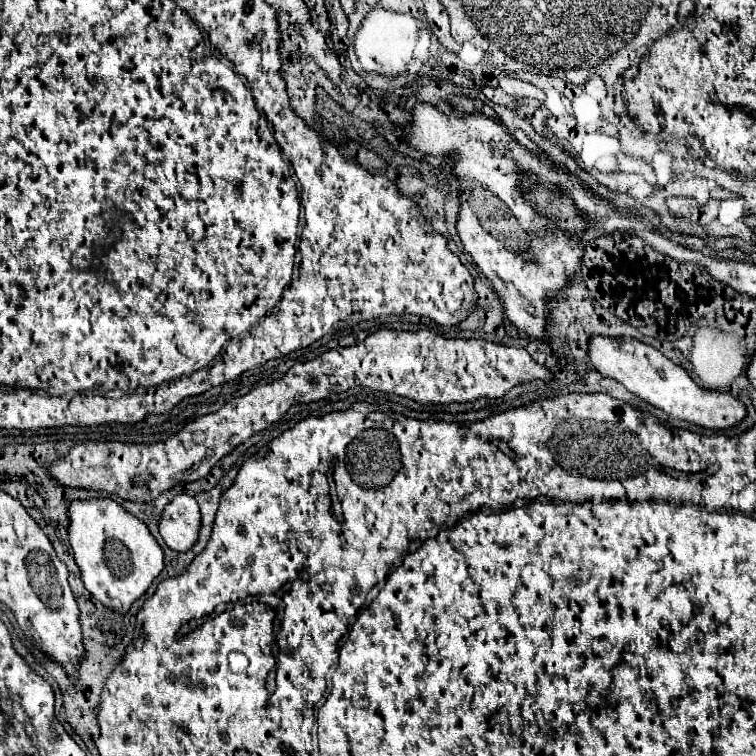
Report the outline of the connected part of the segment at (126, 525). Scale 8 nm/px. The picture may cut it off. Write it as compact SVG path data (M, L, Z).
M113 499L75 501L69 507L69 541L85 589L111 611L125 615L165 567L165 555L151 531Z

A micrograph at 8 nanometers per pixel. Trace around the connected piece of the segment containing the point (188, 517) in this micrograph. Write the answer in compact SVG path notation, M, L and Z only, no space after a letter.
M177 495L163 511L159 521L159 533L167 547L185 553L199 539L201 513L199 505L191 495Z

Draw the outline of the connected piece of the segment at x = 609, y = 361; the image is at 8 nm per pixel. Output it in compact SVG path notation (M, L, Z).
M597 335L593 337L593 341L589 341L589 357L599 373L617 379L631 393L663 409L675 419L683 419L707 429L729 429L739 425L747 415L747 407L731 393L713 393L701 389L681 365L667 359L655 347L635 341L633 338L611 339Z

